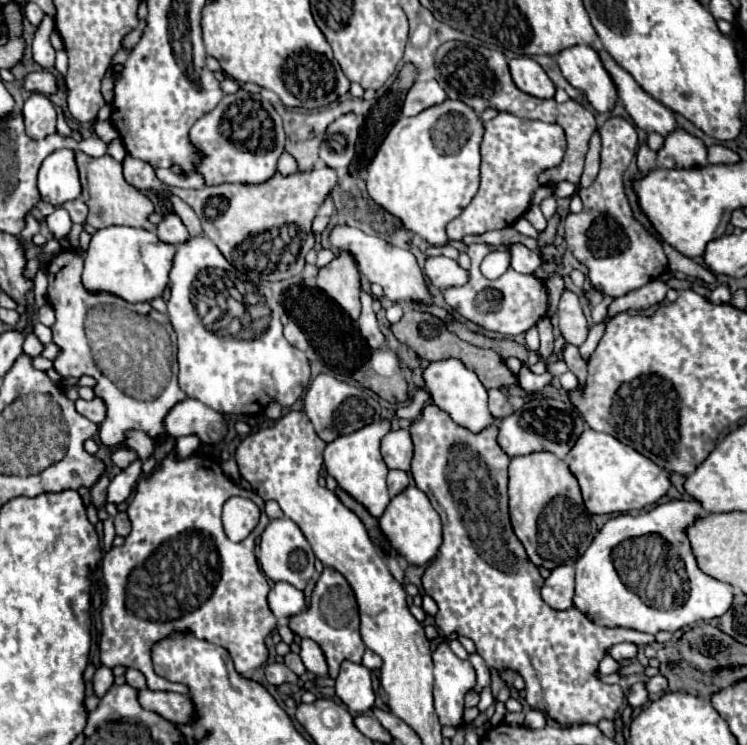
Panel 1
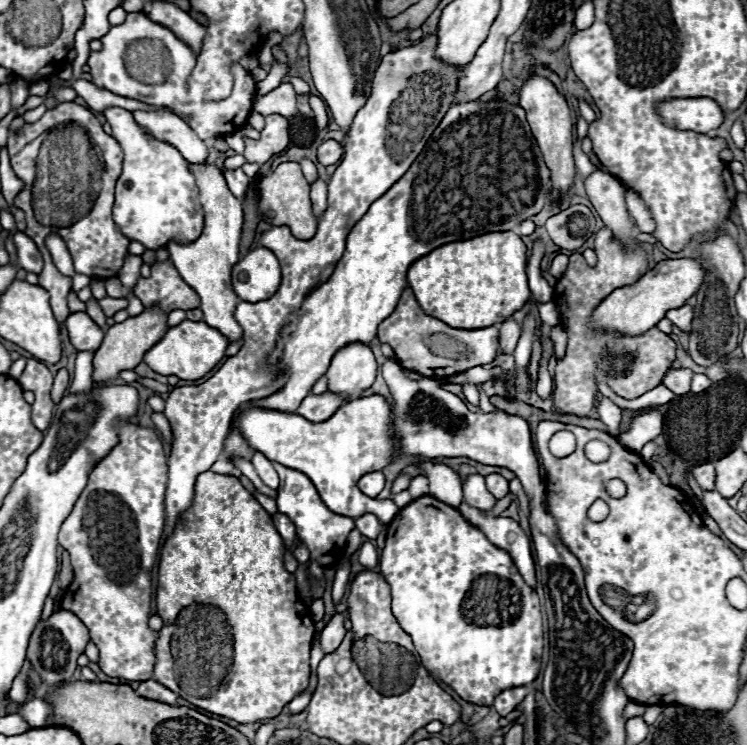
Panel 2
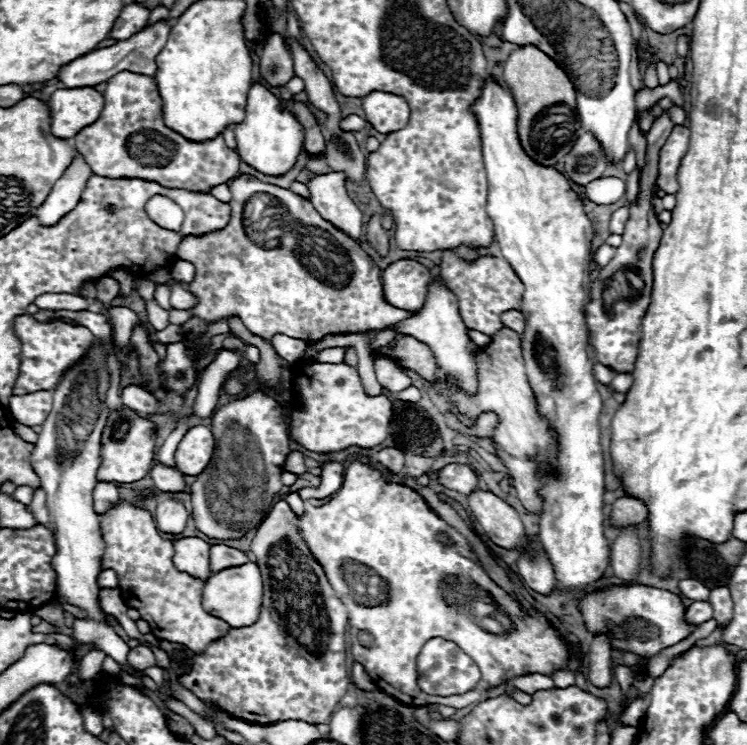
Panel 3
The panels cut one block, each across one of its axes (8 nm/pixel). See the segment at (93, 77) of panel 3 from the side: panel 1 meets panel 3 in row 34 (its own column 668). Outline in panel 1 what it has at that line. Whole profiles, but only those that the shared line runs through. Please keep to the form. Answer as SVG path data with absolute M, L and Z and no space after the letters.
M676 128L670 136L664 138L662 148L656 152L656 164L662 168L692 168L708 164L706 160L706 144L686 132L684 128Z

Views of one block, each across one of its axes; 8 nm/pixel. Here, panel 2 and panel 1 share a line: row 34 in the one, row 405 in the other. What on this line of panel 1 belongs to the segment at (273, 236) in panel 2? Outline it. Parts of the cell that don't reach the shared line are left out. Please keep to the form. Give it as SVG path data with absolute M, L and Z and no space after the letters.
M428 404L422 408L420 418L408 426L408 432L414 444L412 478L416 486L426 492L443 526L443 542L438 556L422 576L424 592L438 604L438 614L434 616L438 630L444 636L458 634L474 640L478 654L484 658L488 668L518 672L526 682L528 704L534 710L546 712L554 722L578 726L598 724L602 718L614 720L624 702L624 692L618 684L604 684L598 678L598 664L608 654L610 646L620 642L648 646L654 644L654 636L626 628L596 626L576 608L570 608L568 612L556 612L542 600L542 576L538 568L530 564L510 524L506 494L510 458L496 442L496 424L472 434L468 428L458 426L436 404Z

